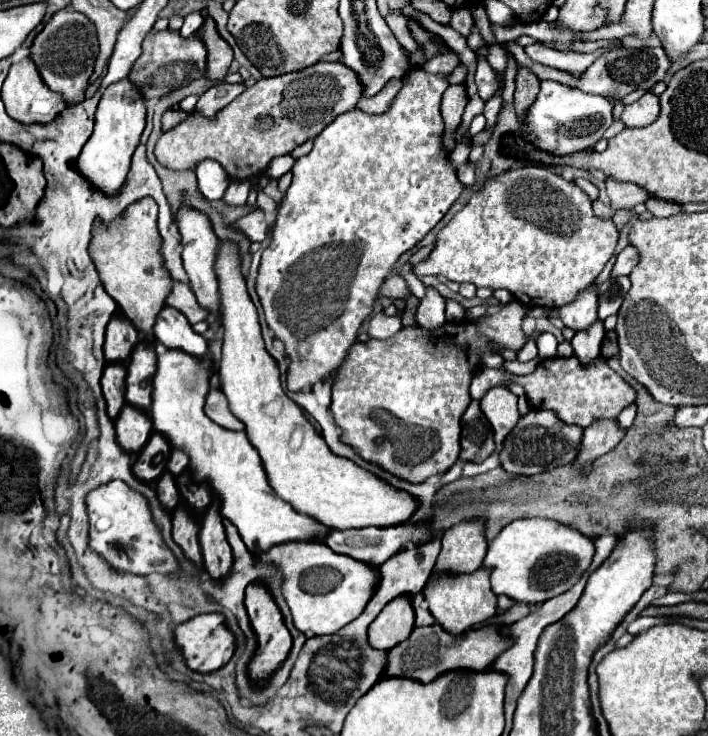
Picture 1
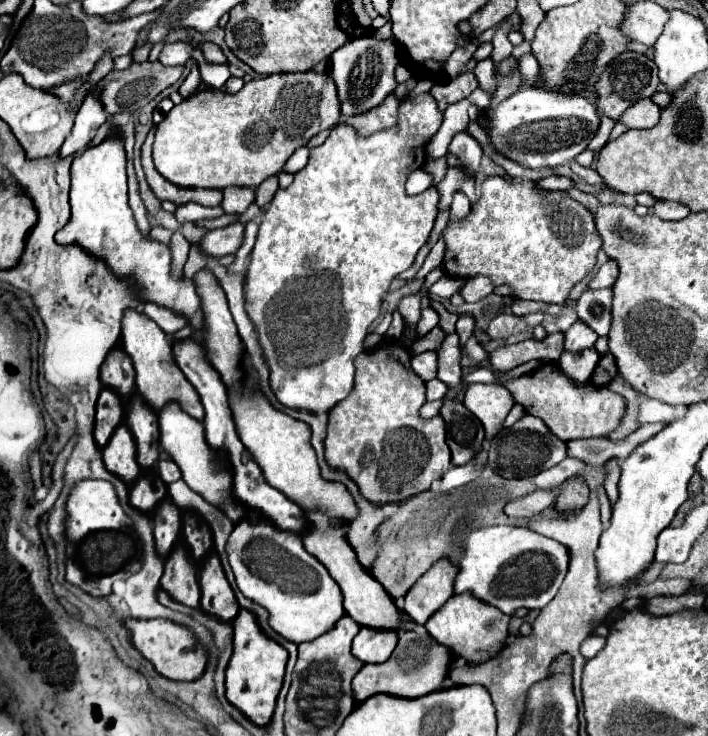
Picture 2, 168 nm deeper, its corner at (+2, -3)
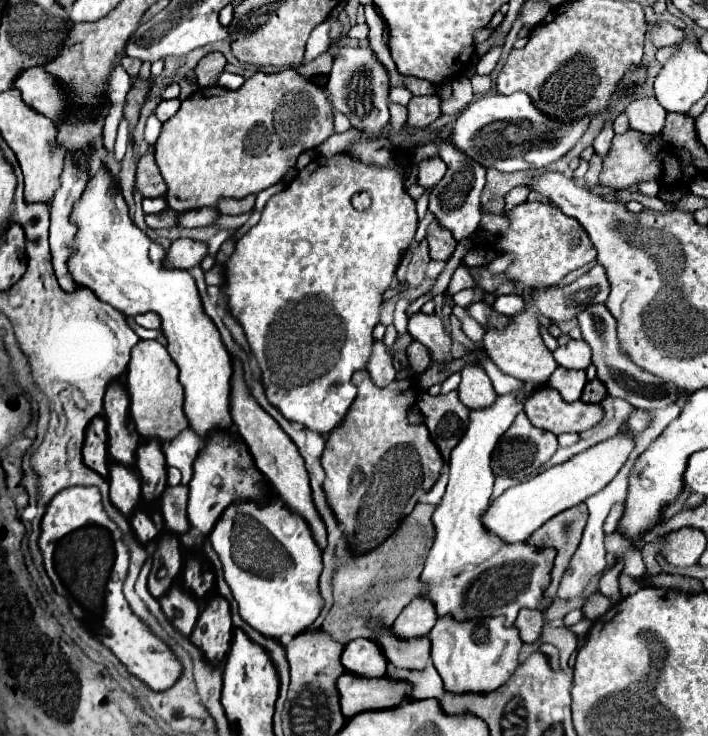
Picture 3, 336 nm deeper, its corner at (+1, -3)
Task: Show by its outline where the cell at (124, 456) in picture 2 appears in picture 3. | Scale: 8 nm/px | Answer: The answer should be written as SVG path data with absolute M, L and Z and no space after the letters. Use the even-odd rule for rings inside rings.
M109 462L109 484L113 504L129 516L141 502L141 480L133 468Z

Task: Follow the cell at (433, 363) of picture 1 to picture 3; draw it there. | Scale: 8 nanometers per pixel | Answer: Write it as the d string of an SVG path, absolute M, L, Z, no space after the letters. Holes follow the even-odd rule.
M367 370L355 372L352 383L357 386L357 398L353 400L343 422L329 432L321 464L325 468L323 490L327 494L327 502L335 510L351 548L357 552L365 552L379 546L391 532L395 532L401 520L411 514L419 498L429 492L437 482L445 462L441 458L439 448L431 440L431 434L425 424L411 424L407 420L407 414L415 406L419 394L415 384L407 384L407 396L403 396L401 380L395 378L389 386L381 388L371 380Z

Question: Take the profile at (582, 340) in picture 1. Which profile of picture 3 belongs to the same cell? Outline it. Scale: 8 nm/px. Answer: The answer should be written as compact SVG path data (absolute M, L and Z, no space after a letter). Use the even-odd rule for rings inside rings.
M557 366L557 370L547 380L547 384L551 388L557 388L563 400L575 402L581 398L581 392L587 384L587 376L585 376L585 370L569 370L569 368Z

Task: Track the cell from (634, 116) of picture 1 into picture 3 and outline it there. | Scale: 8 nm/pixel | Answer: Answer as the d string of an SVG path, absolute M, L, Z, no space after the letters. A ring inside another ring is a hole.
M651 96L651 98L637 98L631 104L627 104L625 114L629 116L629 124L633 130L657 136L661 134L667 112L657 102L657 98Z

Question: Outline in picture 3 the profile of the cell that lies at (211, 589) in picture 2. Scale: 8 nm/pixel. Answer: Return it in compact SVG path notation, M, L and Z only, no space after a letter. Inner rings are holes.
M215 594L207 600L191 634L191 642L205 652L207 660L221 662L229 650L231 636L233 622L229 602L221 594Z

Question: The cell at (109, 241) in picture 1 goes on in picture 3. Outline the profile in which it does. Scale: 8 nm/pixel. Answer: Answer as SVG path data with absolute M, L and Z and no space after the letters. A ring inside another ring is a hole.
M139 340L133 346L125 386L131 400L131 418L143 438L159 438L161 444L165 444L189 426L189 420L183 412L185 390L179 382L179 368L173 364L167 348L157 340Z

